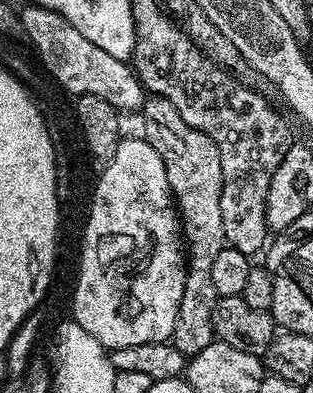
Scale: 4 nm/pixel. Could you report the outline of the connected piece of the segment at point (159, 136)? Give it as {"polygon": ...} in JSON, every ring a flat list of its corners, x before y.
{"polygon":[[147,97,140,111,146,141,156,148,160,160,164,160,164,172,168,172,170,191,174,193,174,205,180,219,180,233,184,239,186,259,186,279,184,280,184,296,180,296,180,312,176,312,176,328,172,344,180,353,193,356,204,352,210,342,215,341,212,328,212,308,219,300,216,287,212,285,212,260,216,260,216,252,220,252,225,243,224,219,220,217,220,192,222,191,222,169,220,168,220,152,216,144,204,132,192,128,192,124,184,124,180,120,180,112,168,100]]}

